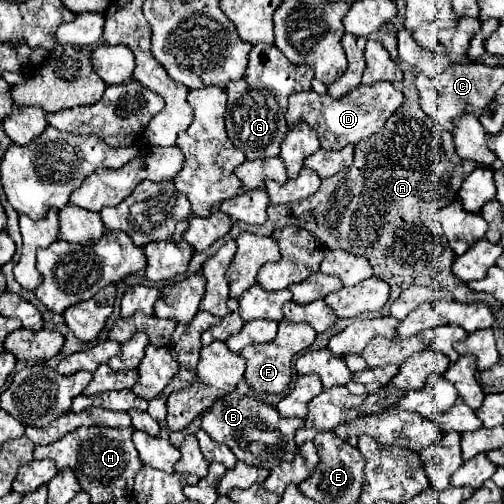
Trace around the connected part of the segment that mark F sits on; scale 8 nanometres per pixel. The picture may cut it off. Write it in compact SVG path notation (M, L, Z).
M282 319L278 323L278 333L270 343L264 345L248 345L242 349L242 357L246 359L246 373L244 379L246 383L256 391L256 393L282 393L288 389L290 383L290 367L292 361L298 353L306 351L316 339L316 331L310 325L304 323L292 323Z

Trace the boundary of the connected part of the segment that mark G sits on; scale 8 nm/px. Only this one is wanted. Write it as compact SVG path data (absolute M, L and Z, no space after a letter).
M256 43L250 51L250 61L246 75L240 81L226 85L226 133L230 141L244 151L248 159L274 157L280 153L280 143L286 133L286 109L288 97L296 91L310 89L314 79L314 69L310 65L294 65L276 45Z

